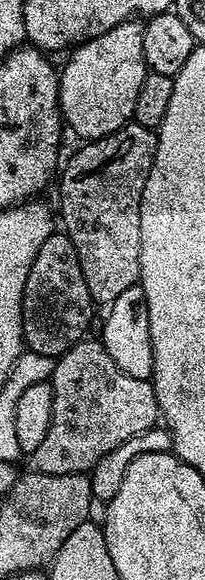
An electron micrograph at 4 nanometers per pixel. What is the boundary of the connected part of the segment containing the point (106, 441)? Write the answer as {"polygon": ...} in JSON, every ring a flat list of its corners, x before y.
{"polygon":[[83,339,77,341,67,353,63,353,54,363,52,386,54,402,52,403,51,426,48,427,43,443,32,455,33,468,48,475,89,474,104,455,116,451,128,439,159,424,160,414,153,384,149,380,132,378,126,375,112,361,112,356,102,345,101,340]]}

